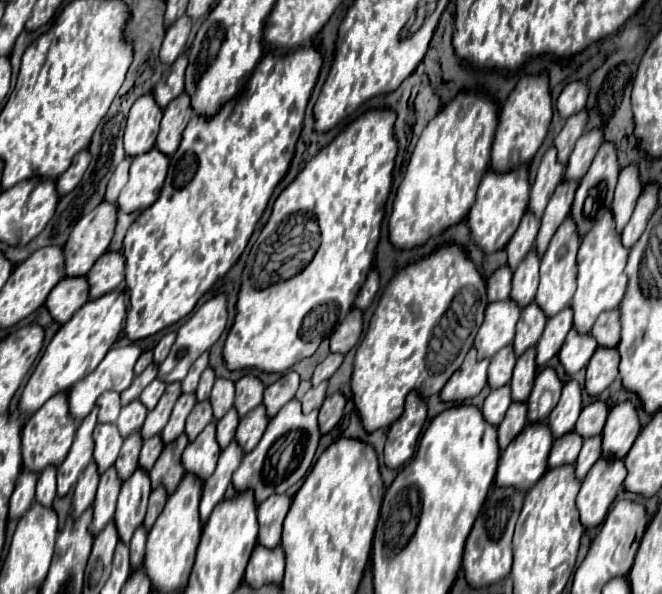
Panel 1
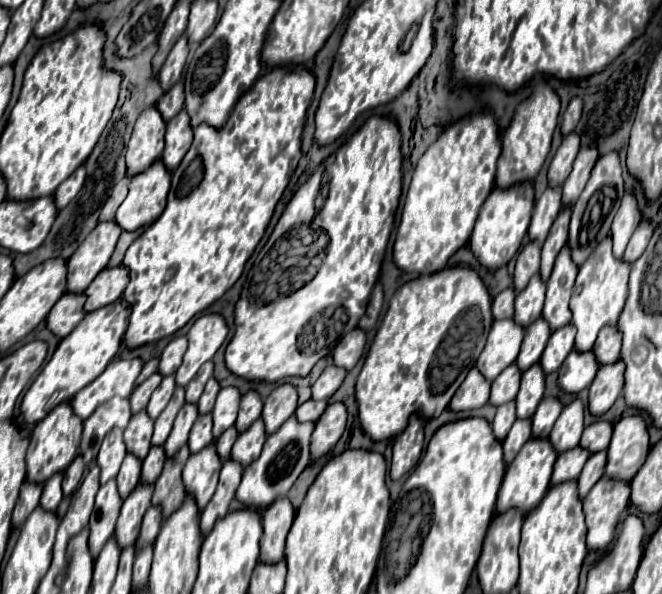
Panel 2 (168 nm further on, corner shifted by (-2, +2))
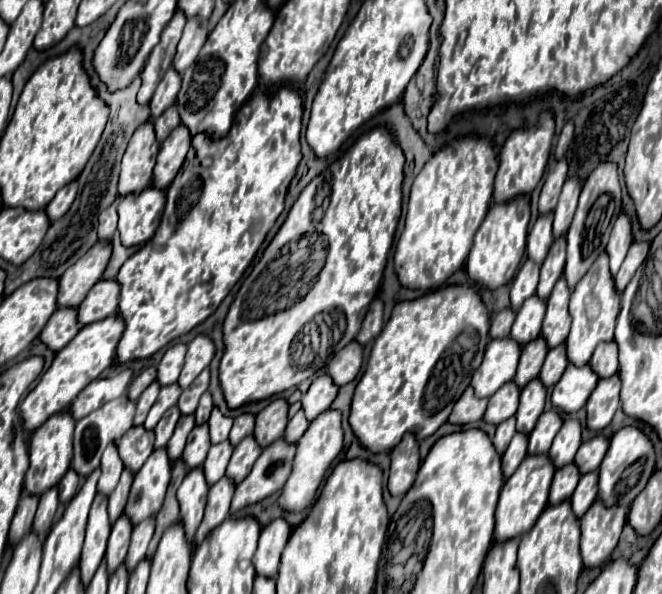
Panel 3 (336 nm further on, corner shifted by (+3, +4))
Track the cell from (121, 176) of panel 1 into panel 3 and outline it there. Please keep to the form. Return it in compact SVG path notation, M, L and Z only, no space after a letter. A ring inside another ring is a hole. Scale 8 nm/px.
M117 201L99 215L99 239L101 241L111 241L113 233L117 231Z

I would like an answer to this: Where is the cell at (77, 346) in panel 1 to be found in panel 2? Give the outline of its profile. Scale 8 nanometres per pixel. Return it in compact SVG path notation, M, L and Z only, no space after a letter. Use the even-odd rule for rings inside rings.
M116 301L114 305L106 305L102 309L96 309L94 313L84 315L84 319L74 327L74 331L60 341L52 359L44 365L40 375L34 379L30 389L24 393L20 411L26 423L34 425L42 417L46 417L46 413L58 403L72 401L72 397L84 385L94 381L106 369L106 365L114 359L114 355L120 349L122 337L128 327L128 315L130 315L130 309L126 307L124 301Z

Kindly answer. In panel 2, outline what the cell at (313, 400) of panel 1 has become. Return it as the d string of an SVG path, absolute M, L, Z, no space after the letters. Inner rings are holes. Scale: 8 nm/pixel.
M308 399L306 403L298 405L296 417L298 417L298 421L316 421L316 419L324 413L326 405L328 405L326 401L314 401L314 399Z

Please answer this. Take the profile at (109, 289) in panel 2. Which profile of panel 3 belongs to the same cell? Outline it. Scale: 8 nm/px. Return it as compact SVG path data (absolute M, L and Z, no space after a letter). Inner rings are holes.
M101 279L79 305L77 309L79 323L87 325L115 315L119 305L119 291L121 291L121 285L117 281Z

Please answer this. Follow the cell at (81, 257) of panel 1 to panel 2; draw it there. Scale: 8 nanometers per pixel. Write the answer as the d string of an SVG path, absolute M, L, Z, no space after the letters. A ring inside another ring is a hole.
M116 221L98 223L74 251L68 261L68 291L84 293L92 279L108 265L108 259L116 247L120 225Z

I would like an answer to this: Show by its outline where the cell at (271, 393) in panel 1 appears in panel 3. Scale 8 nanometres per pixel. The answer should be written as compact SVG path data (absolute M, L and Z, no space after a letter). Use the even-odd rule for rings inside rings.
M275 399L257 415L253 435L261 447L267 447L269 443L283 437L283 431L287 427L287 409L289 407L285 399Z

